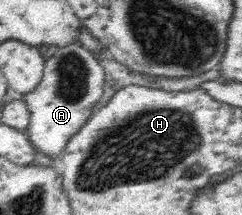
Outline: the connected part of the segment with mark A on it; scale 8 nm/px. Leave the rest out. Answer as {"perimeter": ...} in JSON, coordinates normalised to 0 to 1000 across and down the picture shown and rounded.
{"perimeter":[[[322,200],[269,209],[190,274],[169,377],[91,465],[116,507],[116,577],[95,605],[145,712],[227,749],[269,712],[285,651],[351,581],[430,419],[430,312],[413,279]]]}

